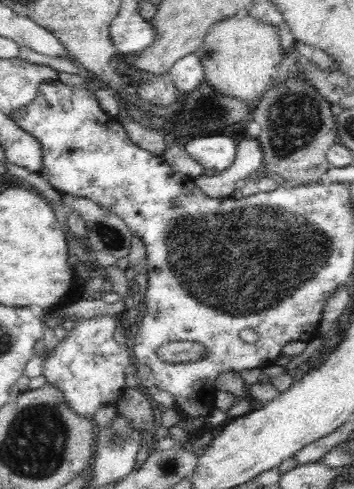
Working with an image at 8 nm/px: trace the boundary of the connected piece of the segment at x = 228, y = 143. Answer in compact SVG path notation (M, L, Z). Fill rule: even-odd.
M225 133L212 136L196 136L184 149L204 169L224 171L234 163L238 141Z

